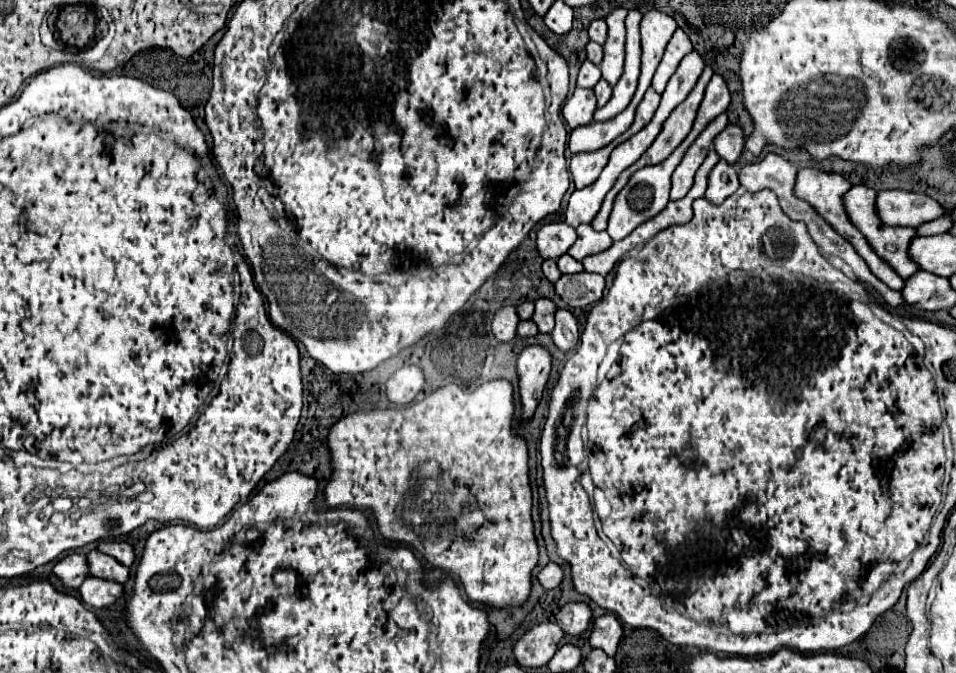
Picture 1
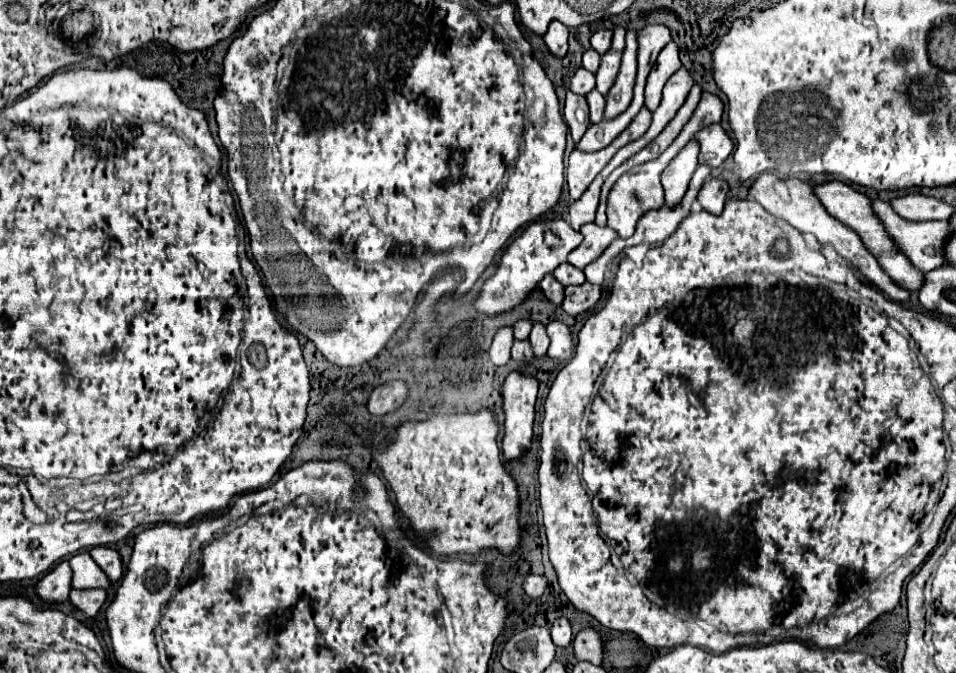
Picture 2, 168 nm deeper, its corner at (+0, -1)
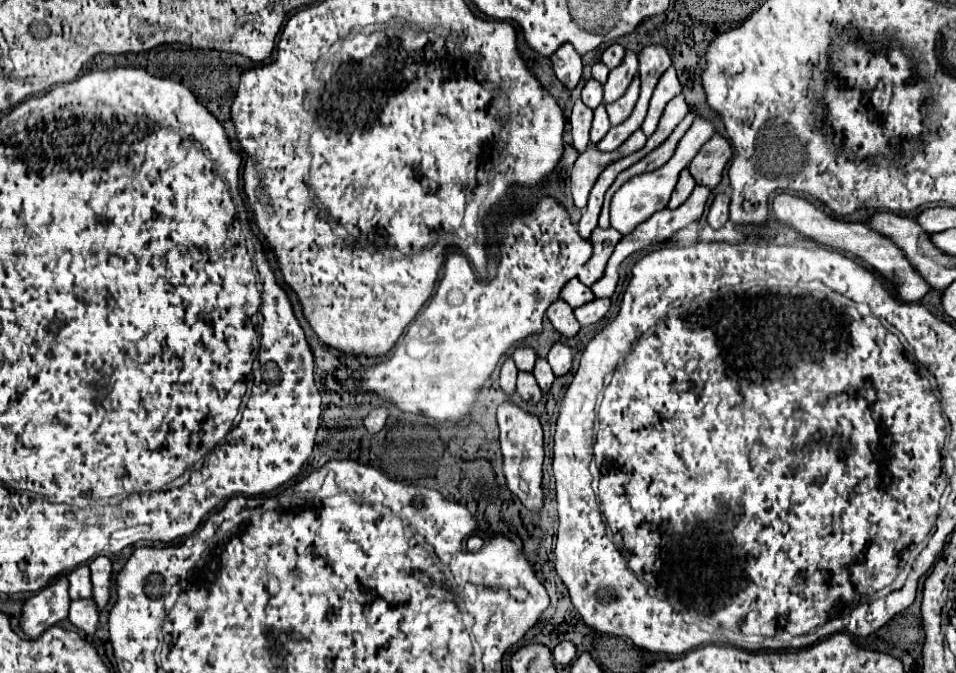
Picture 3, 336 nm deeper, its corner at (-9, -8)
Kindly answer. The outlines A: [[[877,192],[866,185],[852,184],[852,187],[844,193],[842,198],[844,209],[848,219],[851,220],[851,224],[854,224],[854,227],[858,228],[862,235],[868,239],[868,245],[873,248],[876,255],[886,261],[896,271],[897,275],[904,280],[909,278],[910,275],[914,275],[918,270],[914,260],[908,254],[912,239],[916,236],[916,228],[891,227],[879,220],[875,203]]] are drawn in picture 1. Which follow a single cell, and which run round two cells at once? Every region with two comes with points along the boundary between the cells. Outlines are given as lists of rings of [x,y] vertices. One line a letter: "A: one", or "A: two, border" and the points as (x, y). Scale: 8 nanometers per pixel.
A: one

